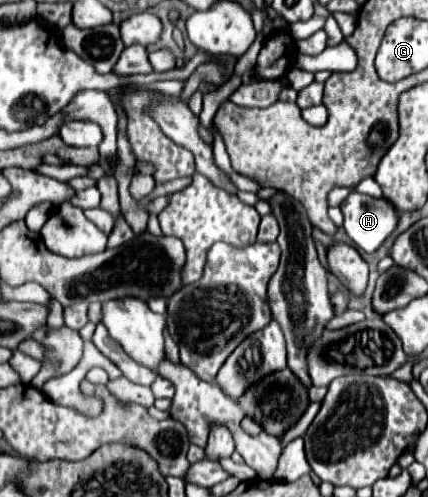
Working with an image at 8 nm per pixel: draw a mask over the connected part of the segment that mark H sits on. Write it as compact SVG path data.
M352 192L340 204L340 210L344 216L342 226L346 234L366 252L374 252L398 224L398 216L386 198L376 200L366 194Z

